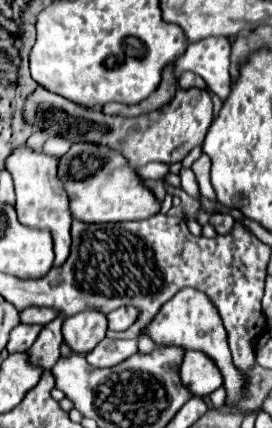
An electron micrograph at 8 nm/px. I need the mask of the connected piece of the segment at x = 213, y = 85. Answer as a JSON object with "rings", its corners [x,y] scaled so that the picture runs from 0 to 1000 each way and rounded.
{"rings":[[[768,84],[754,93],[702,98],[680,126],[643,145],[643,178],[665,178],[680,164],[717,168],[768,196],[776,215],[790,215],[813,234],[835,234],[849,210],[842,126],[849,103],[813,84]]]}

